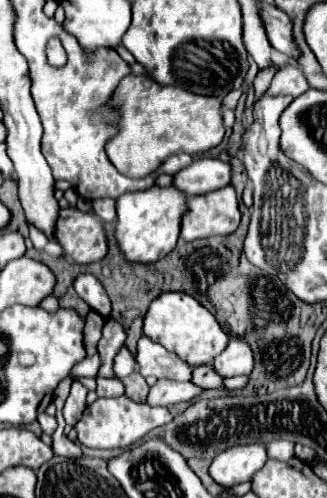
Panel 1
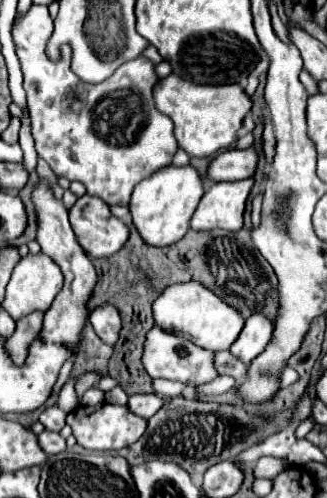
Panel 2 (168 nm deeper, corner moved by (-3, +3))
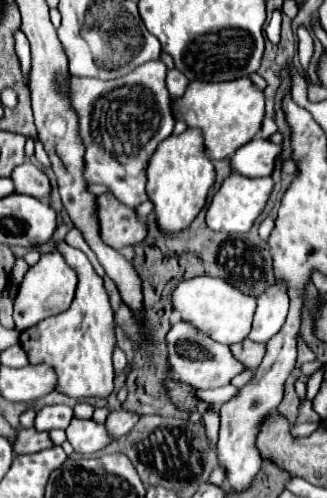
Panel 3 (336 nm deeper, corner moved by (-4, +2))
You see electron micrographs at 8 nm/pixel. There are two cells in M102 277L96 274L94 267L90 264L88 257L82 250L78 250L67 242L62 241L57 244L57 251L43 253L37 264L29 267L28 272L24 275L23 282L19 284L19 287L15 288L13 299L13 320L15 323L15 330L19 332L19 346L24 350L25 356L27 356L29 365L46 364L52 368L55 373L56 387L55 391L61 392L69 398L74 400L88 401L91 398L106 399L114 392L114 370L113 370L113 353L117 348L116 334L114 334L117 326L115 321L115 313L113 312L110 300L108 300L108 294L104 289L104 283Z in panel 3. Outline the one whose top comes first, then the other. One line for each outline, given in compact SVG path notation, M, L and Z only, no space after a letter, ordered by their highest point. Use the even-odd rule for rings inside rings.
M65 241L57 244L57 251L61 255L64 255L64 259L66 259L68 264L72 265L72 268L76 269L79 276L79 284L76 288L75 297L68 310L61 314L56 314L56 316L45 318L40 323L19 333L19 346L24 350L29 365L44 363L52 368L56 380L55 391L79 401L88 401L91 398L106 399L115 389L113 370L113 353L117 348L116 334L114 334L117 326L115 313L113 312L110 300L108 300L106 289L104 289L103 279L96 274L86 254L82 250L68 245Z
M58 251L43 253L39 262L29 267L27 274L24 275L23 282L15 288L13 299L15 330L22 333L27 328L45 320L45 318L56 316L56 314L68 310L75 297L78 284L79 276L76 269L68 264L64 255Z

